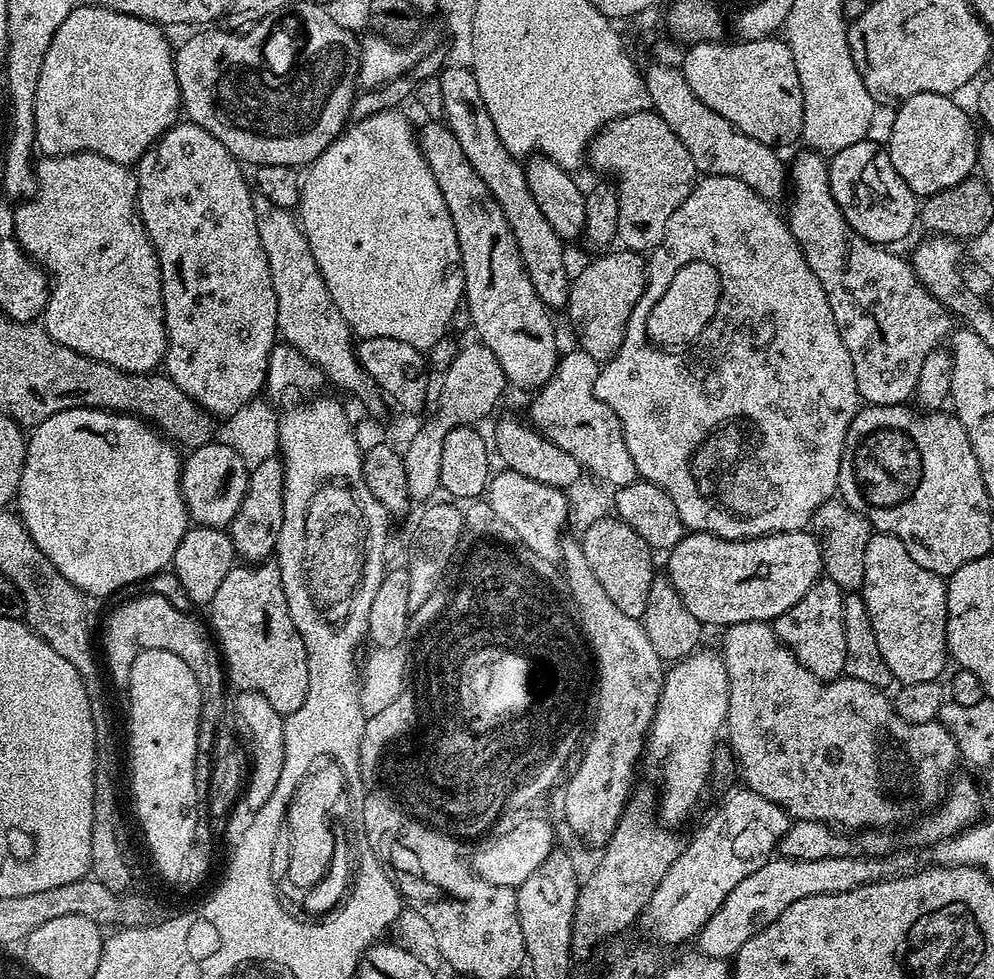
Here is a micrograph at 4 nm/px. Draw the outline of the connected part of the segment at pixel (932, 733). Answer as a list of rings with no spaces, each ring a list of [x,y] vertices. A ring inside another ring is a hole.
[[[759,620],[758,622],[738,622],[729,624],[723,629],[724,641],[718,645],[718,651],[724,658],[726,674],[728,675],[728,719],[726,721],[726,737],[732,747],[731,759],[740,767],[740,776],[744,779],[743,787],[754,794],[762,794],[770,802],[779,804],[792,820],[813,820],[819,824],[830,824],[840,830],[893,830],[899,824],[911,825],[921,816],[932,811],[939,805],[945,791],[948,772],[956,768],[958,749],[950,730],[938,722],[930,724],[915,724],[906,722],[896,713],[893,697],[887,691],[872,686],[866,682],[858,682],[841,678],[828,683],[810,674],[789,648],[781,642],[778,634],[774,634],[771,623]]]

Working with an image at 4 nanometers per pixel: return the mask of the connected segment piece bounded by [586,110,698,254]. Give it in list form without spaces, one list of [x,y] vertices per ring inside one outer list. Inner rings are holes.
[[[655,110],[631,112],[605,124],[588,145],[586,160],[598,171],[616,176],[620,197],[616,234],[627,251],[641,254],[651,253],[662,242],[670,214],[686,202],[698,179],[686,146]]]

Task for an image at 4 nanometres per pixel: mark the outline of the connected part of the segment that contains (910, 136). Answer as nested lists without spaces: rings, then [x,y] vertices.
[[[923,92],[914,94],[896,108],[893,134],[890,135],[890,140],[886,145],[888,157],[894,170],[898,170],[906,186],[910,186],[910,190],[915,192],[917,197],[927,198],[950,186],[958,186],[977,171],[978,132],[972,129],[973,117],[971,115],[968,117],[954,101],[952,96]]]

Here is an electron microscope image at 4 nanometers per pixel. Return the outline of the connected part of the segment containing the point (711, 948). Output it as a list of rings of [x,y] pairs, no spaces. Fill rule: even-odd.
[[[853,854],[842,858],[827,856],[814,862],[783,858],[767,860],[762,870],[754,870],[750,878],[742,878],[742,882],[738,882],[738,886],[734,886],[734,890],[726,894],[726,902],[722,902],[722,906],[714,910],[710,922],[702,926],[698,937],[699,951],[715,960],[727,961],[735,957],[736,952],[742,950],[742,946],[750,942],[750,938],[754,938],[754,934],[766,930],[766,926],[770,926],[770,922],[774,922],[778,914],[782,914],[782,910],[798,902],[798,898],[814,898],[818,894],[842,894],[858,886],[907,873],[913,867],[911,858],[896,855],[878,857]]]

